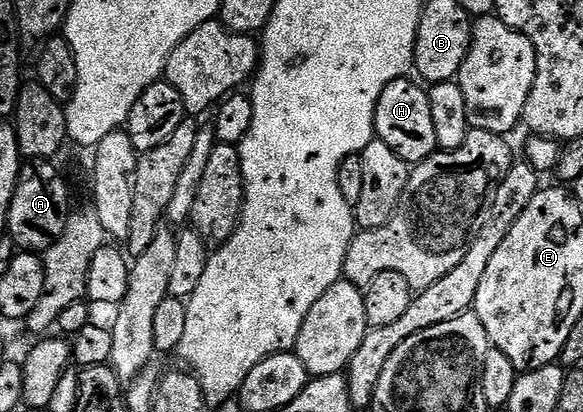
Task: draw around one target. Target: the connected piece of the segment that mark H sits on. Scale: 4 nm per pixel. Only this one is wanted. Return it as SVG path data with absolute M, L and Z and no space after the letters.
M406 77L391 81L391 85L387 85L387 89L383 89L383 93L379 93L379 105L375 105L373 129L376 138L382 139L387 145L391 145L391 149L395 149L395 153L399 153L399 157L403 157L405 163L416 165L422 163L424 159L436 155L439 148L435 137L435 125L431 118L431 101L428 90L420 82L417 82L418 84L412 83L411 80L412 78Z

